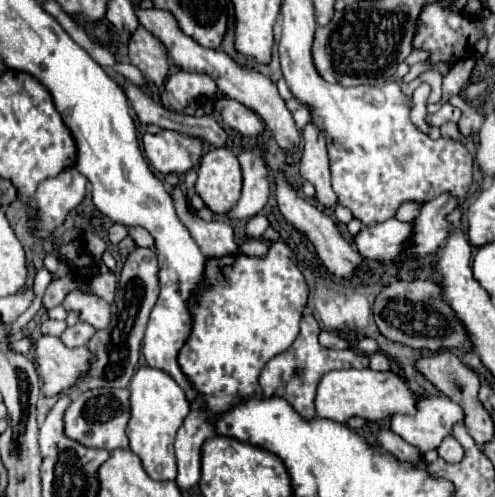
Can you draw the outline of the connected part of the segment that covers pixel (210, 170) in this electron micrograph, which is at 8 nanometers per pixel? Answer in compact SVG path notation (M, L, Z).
M218 147L202 157L196 193L212 213L226 215L234 209L242 193L242 171L230 149Z

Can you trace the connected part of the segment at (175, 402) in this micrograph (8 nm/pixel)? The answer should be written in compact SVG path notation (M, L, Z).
M152 367L138 369L128 389L132 393L132 417L126 431L130 439L130 451L142 459L142 465L152 479L174 481L178 475L174 457L174 437L190 411L190 401L186 399L184 389L172 377Z

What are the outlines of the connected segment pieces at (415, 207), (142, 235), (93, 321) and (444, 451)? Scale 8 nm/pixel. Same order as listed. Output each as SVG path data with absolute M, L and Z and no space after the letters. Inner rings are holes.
M410 201L410 203L402 203L400 209L398 209L398 213L396 213L396 217L398 217L400 221L414 221L416 215L420 213L420 209L422 209L420 203L414 203L414 201Z
M130 227L128 233L130 233L130 237L134 237L138 247L150 247L150 249L154 247L154 237L144 227Z
M74 289L72 293L66 295L62 305L66 311L78 313L78 319L90 323L94 329L104 329L110 321L110 305L94 293Z
M446 437L446 439L440 443L440 447L438 447L438 455L440 455L446 463L458 463L458 461L462 461L462 457L464 457L464 449L462 449L462 445L460 445L454 437Z

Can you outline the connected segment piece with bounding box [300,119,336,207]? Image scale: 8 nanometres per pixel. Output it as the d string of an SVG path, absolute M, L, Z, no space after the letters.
M310 119L304 127L304 149L300 161L300 175L316 187L316 199L326 205L336 205L336 193L330 179L330 159L326 153L326 137Z

